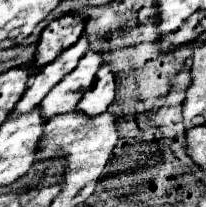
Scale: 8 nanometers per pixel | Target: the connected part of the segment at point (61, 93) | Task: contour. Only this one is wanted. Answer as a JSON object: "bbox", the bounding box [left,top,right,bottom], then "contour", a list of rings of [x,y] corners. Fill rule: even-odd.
{"bbox":[40,50,102,120],"contour":[[[88,50],[86,56],[78,62],[78,68],[70,72],[66,80],[62,80],[62,84],[56,84],[52,92],[46,94],[46,98],[40,102],[42,118],[48,120],[50,116],[72,112],[78,100],[82,98],[82,94],[86,92],[86,88],[90,88],[90,84],[94,82],[100,64],[102,64],[102,54],[94,54],[92,50]]]}

